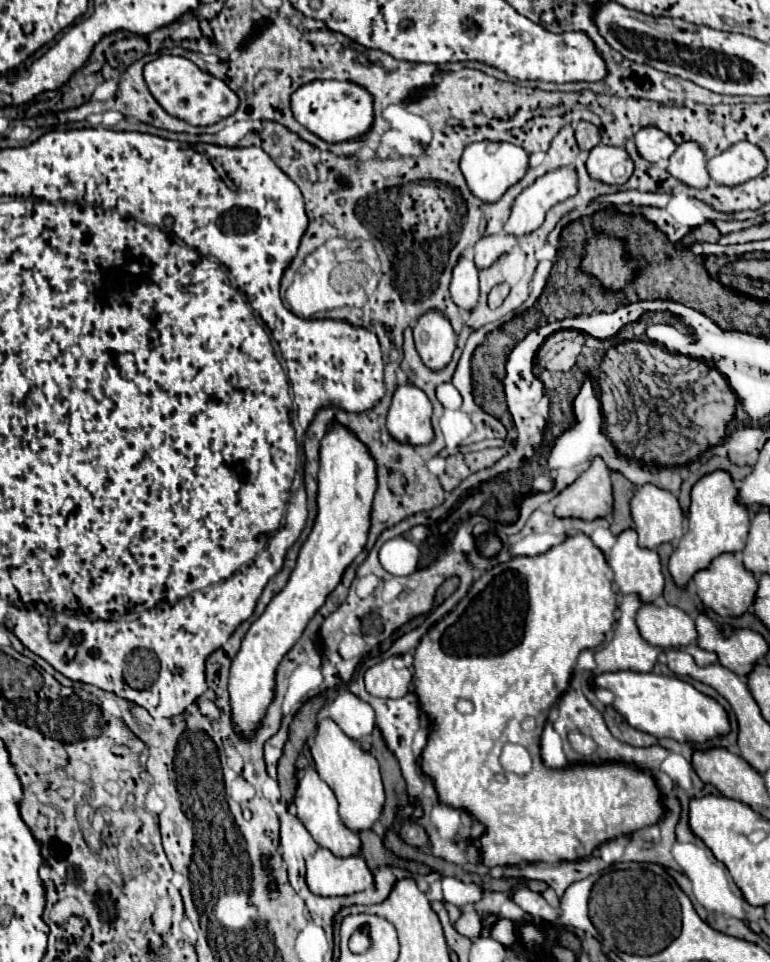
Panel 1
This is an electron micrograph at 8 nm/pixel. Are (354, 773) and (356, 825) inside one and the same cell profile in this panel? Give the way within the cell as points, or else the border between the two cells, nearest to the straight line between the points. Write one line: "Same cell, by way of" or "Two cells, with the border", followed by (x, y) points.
Same cell, by way of (354, 799)

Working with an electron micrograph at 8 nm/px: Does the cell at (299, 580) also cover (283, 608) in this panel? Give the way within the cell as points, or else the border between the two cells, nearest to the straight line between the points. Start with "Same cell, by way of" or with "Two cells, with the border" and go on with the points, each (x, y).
Same cell, by way of (289, 594)

